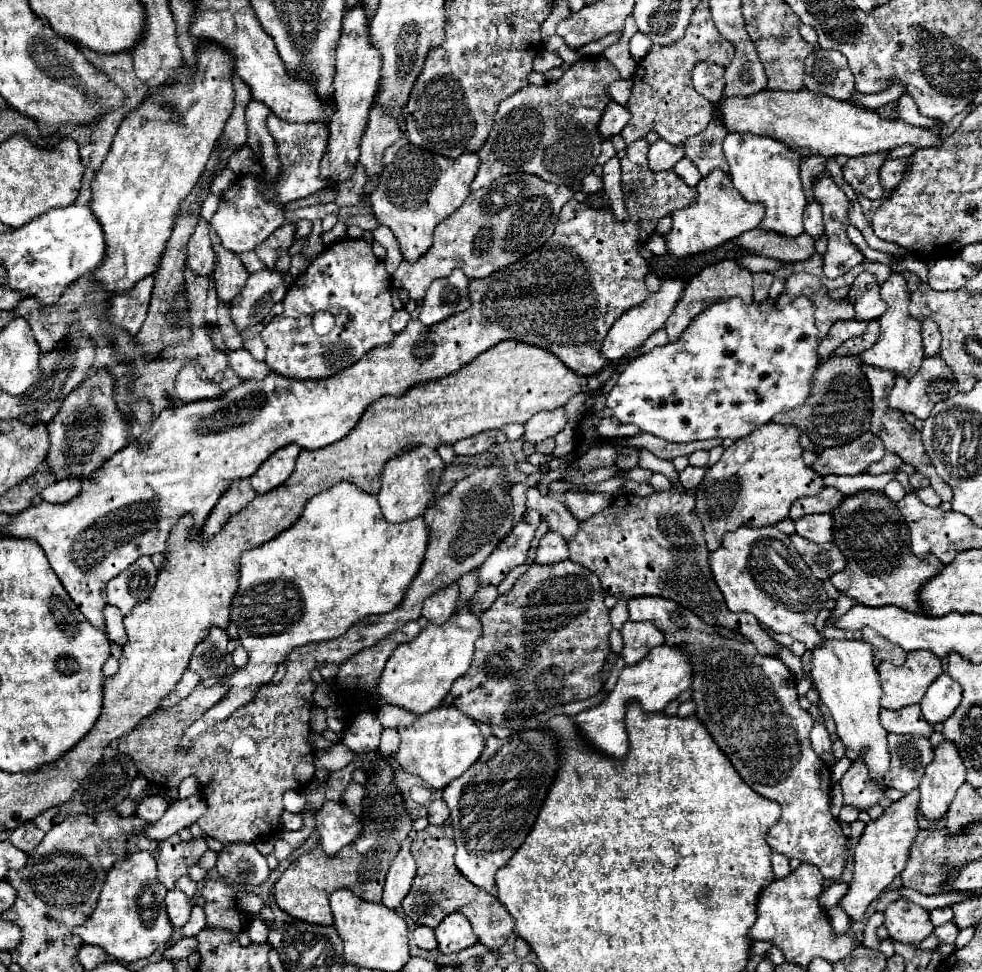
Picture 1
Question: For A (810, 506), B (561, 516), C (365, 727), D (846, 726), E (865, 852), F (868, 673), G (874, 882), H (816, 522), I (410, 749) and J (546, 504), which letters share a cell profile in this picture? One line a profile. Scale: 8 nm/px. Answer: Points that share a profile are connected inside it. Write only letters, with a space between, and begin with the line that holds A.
A
B J
C
D F
E G
H
I

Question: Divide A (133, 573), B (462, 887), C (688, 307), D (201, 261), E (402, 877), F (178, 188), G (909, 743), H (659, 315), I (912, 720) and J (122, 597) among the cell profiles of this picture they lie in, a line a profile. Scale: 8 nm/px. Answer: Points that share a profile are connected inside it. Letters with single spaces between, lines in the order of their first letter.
A J
B
C
D
E
F
G
H
I

